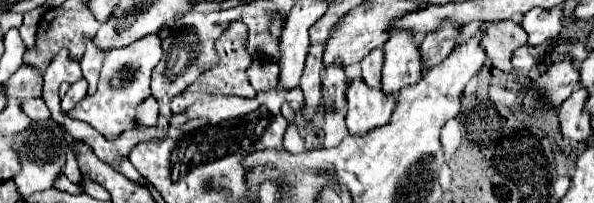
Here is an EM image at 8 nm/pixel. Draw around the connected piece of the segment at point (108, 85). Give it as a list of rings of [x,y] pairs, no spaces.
[[[146,35],[128,47],[106,51],[98,89],[94,95],[86,95],[68,115],[92,125],[106,139],[116,139],[122,131],[136,125],[136,105],[150,97],[150,73],[162,57],[160,35]]]

